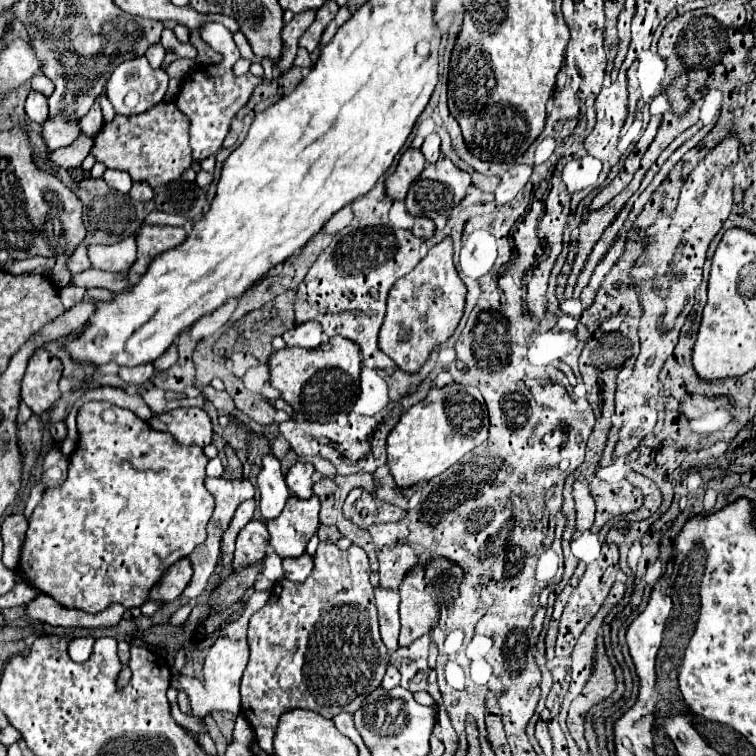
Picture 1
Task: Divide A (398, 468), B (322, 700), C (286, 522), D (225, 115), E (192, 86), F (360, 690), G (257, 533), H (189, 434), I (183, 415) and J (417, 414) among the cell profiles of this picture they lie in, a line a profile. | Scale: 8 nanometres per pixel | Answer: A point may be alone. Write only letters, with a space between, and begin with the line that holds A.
A J
B F
C
D E
G
H I

